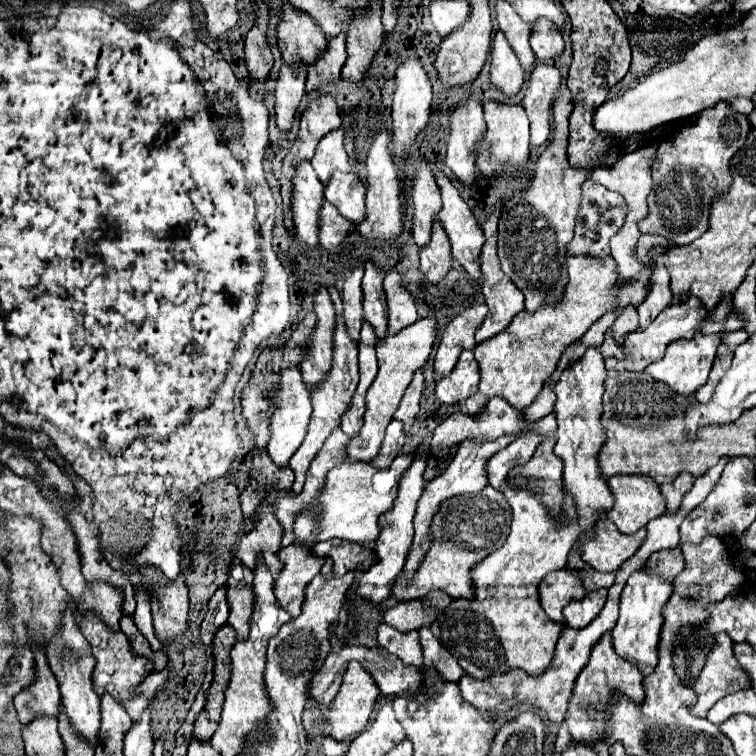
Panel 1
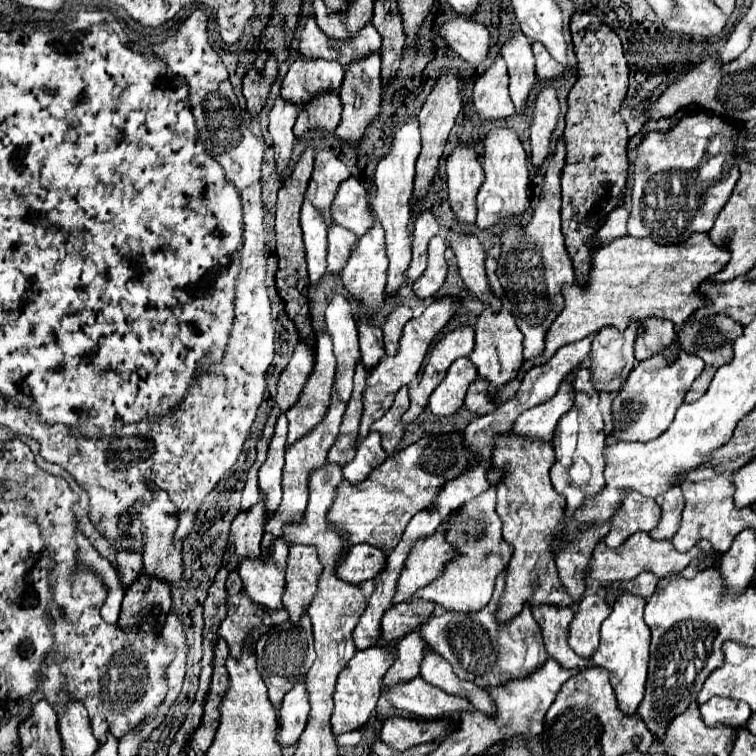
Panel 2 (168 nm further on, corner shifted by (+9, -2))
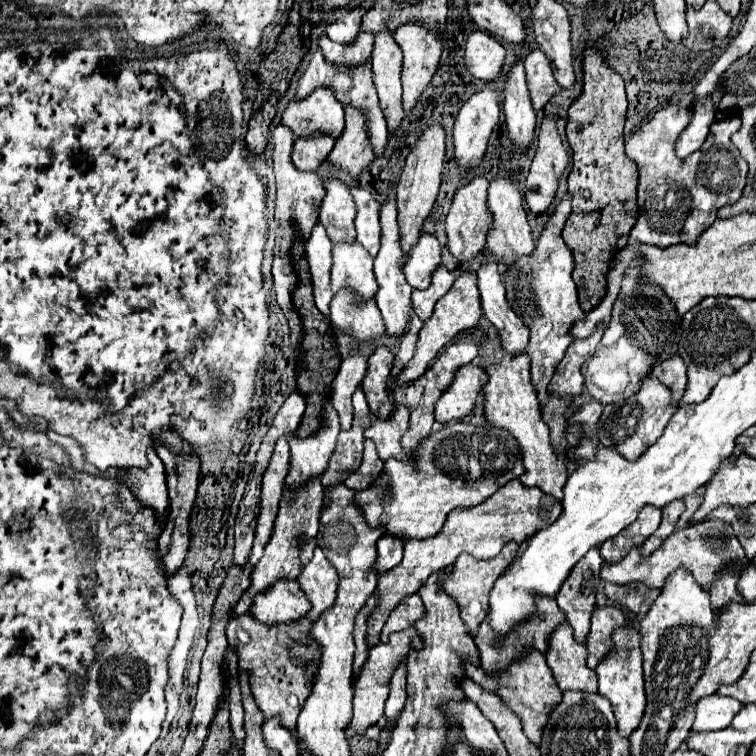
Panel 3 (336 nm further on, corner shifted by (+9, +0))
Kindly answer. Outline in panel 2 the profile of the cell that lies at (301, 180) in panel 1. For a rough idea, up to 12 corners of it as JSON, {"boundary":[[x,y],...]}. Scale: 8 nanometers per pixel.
{"boundary":[[305,198],[301,228],[311,284],[325,274],[327,224]]}

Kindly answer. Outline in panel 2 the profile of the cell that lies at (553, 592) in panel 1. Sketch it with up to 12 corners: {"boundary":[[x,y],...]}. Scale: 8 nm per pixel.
{"boundary":[[553,606],[533,610],[549,658],[565,670],[585,670],[591,662],[567,644],[575,614]]}

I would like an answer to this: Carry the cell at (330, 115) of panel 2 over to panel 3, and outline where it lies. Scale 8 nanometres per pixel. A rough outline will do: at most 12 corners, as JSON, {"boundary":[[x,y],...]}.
{"boundary":[[333,136],[297,138],[293,164],[313,172],[333,150]]}

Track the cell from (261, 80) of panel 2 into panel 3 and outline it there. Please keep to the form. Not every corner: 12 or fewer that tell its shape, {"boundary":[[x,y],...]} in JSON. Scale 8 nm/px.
{"boundary":[[277,96],[255,112],[247,128],[247,148],[261,154],[267,144],[269,124],[275,116]]}

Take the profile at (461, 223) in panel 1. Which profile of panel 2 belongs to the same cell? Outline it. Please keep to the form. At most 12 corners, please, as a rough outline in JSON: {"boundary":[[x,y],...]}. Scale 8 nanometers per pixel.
{"boundary":[[447,234],[465,286],[493,312],[501,300],[485,274],[485,250],[475,236]]}

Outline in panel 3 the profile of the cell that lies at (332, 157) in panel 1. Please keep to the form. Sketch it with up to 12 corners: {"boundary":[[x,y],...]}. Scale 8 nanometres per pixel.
{"boundary":[[323,180],[319,222],[331,242],[355,240],[349,188]]}

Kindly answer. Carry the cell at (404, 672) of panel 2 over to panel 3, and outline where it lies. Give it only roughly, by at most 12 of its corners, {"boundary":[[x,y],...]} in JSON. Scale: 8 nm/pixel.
{"boundary":[[403,660],[389,680],[385,716],[397,720],[405,706],[405,668]]}

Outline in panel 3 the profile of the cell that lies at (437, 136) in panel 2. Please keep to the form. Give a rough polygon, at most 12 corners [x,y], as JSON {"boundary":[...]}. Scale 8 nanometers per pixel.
{"boundary":[[431,124],[411,148],[397,186],[405,254],[433,208],[445,128]]}

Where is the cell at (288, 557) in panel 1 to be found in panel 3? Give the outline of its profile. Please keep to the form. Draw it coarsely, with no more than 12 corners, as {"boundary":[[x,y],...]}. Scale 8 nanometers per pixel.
{"boundary":[[317,546],[297,578],[309,620],[335,600],[337,572]]}

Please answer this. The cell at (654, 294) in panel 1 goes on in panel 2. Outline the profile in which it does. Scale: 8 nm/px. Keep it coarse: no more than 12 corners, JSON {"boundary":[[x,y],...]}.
{"boundary":[[663,318],[645,320],[635,356],[641,362],[661,354],[677,360],[677,332]]}

